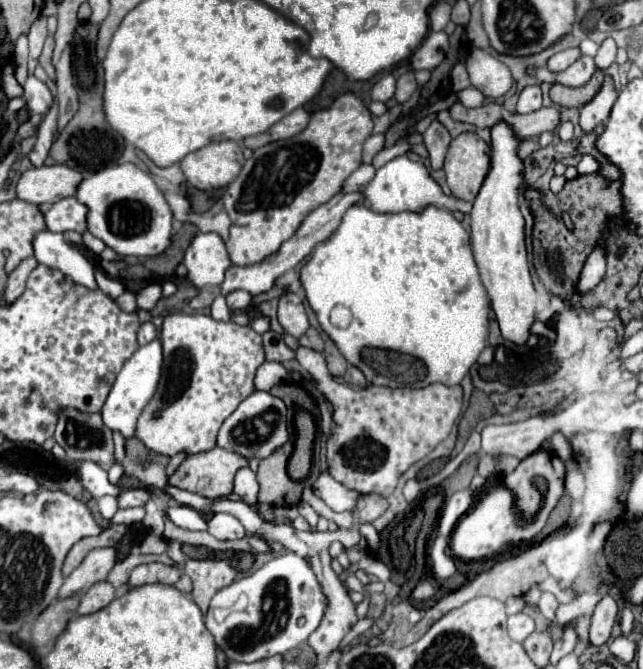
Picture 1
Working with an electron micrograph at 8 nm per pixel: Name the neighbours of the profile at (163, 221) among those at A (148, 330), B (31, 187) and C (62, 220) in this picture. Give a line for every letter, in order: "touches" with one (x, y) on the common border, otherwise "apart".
A: apart
B: touches (78, 186)
C: touches (88, 210)

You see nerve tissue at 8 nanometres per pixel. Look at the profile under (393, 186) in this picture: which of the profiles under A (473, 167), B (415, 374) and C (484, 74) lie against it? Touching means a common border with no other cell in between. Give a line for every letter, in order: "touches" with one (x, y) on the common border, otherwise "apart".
A: touches (460, 198)
B: touches (408, 210)
C: apart

